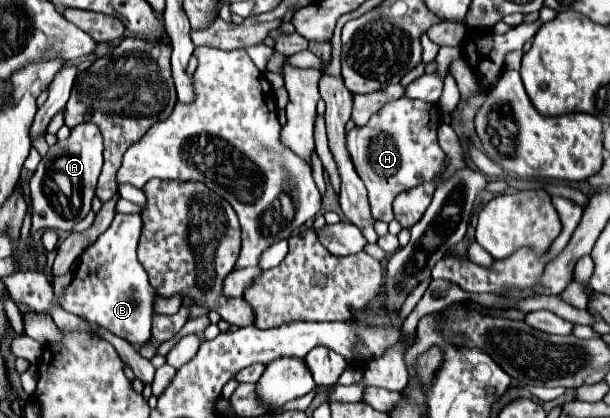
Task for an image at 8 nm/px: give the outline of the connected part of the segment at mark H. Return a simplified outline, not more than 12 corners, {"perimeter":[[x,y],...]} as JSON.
{"perimeter":[[398,98],[346,148],[376,220],[442,174],[440,114]]}

